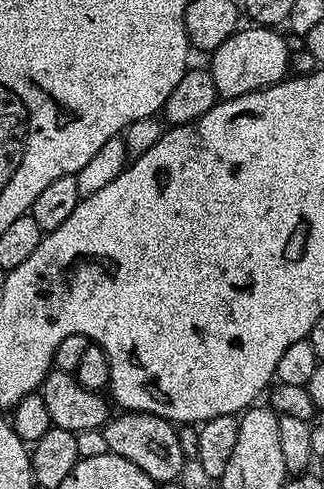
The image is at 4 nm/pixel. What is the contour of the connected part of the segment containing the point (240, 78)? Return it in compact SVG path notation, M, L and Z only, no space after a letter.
M246 26L237 29L220 47L211 51L212 79L221 99L237 98L255 90L264 90L289 77L288 42L280 35L281 31L270 26Z

